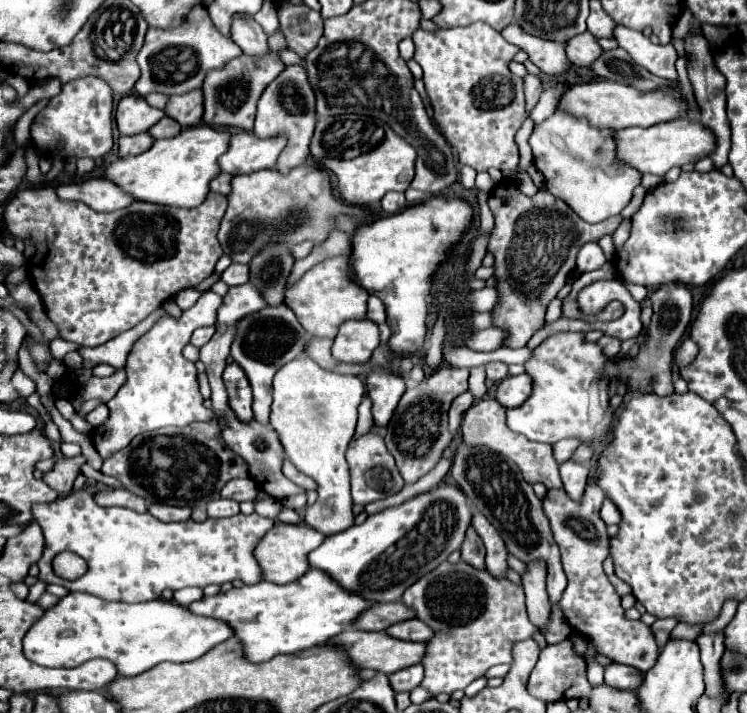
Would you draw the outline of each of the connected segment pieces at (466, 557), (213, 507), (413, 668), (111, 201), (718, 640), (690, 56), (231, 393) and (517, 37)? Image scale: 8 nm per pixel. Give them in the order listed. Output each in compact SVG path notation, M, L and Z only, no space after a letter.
M472 525L466 531L460 551L462 551L462 561L474 565L476 569L486 569L484 567L484 545L482 545L482 539L478 537L478 533L472 529Z
M216 499L208 503L208 517L232 517L238 515L238 503L230 499Z
M416 663L416 665L410 665L406 669L400 669L396 673L390 675L390 685L394 687L396 693L400 691L412 691L416 685L420 685L424 677L424 667L422 663Z
M88 179L84 183L62 183L56 187L56 193L60 199L82 201L98 213L112 213L132 203L132 197L126 197L126 193L118 189L118 185L106 179Z
M702 633L696 639L700 647L700 657L704 665L704 681L706 681L706 695L716 697L722 693L722 677L720 677L720 657L724 653L724 633Z
M688 33L684 37L684 49L686 49L686 69L688 69L688 77L700 107L700 123L710 129L716 137L716 149L708 155L714 161L714 169L720 169L728 163L728 153L730 153L730 123L726 117L726 95L724 95L724 77L718 73L714 59L712 59L712 51L708 47L708 41L704 39L702 33Z
M228 363L224 373L222 373L224 385L226 385L226 393L228 393L228 405L230 409L236 413L236 417L244 423L250 423L252 417L252 389L248 383L248 377L244 373L244 369L238 363Z
M516 23L508 25L502 31L502 37L508 43L518 45L522 51L526 51L530 61L546 75L562 75L570 69L570 63L566 59L566 45L564 43L542 41L540 37L530 37Z

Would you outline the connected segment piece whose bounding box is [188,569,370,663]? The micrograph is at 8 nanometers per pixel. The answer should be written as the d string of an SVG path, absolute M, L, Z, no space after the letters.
M310 569L300 579L286 585L260 581L240 589L234 587L228 593L204 597L188 609L194 615L224 621L242 643L244 659L262 663L280 653L298 653L302 649L326 643L330 637L348 629L366 607L370 607L366 599L344 591L322 571Z

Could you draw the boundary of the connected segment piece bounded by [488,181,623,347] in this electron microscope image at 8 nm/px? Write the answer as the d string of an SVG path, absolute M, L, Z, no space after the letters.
M500 181L494 187L494 191L490 193L488 205L496 219L488 249L492 251L492 255L496 259L494 275L498 279L498 291L502 293L502 301L498 303L498 309L492 311L494 325L508 329L510 337L506 341L506 347L524 347L526 341L544 325L546 307L558 295L558 291L566 285L568 273L576 267L576 255L578 255L580 247L588 241L598 241L600 237L614 233L623 218L621 215L616 215L598 223L598 225L588 225L576 213L572 213L572 209L564 201L560 201L552 193L538 191L534 197L528 197L512 181Z

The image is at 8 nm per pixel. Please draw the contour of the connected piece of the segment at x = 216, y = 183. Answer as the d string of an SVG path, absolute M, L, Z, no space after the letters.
M220 173L220 175L216 175L216 177L212 179L212 183L210 183L210 191L214 191L214 193L222 193L222 195L230 193L230 177L232 177L232 175L228 175L228 173Z

